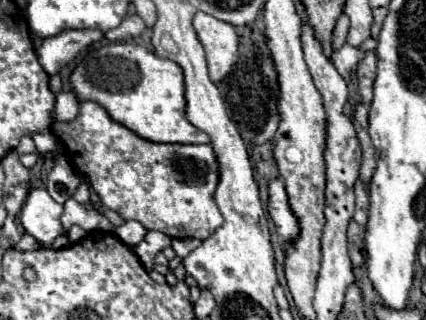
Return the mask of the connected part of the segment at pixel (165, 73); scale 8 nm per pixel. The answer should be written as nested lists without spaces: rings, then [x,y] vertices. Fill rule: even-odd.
[[[108,42],[104,46],[92,48],[86,54],[86,68],[84,60],[76,64],[68,78],[70,90],[78,96],[80,102],[92,100],[106,108],[110,118],[118,124],[124,124],[128,130],[132,130],[136,136],[158,142],[158,144],[208,144],[208,136],[194,128],[186,116],[184,116],[184,80],[182,80],[182,68],[166,58],[158,58],[154,52],[146,50],[144,46],[138,46],[134,42]]]

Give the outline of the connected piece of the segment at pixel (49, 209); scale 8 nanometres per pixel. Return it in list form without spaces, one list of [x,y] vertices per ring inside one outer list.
[[[32,188],[22,206],[22,226],[26,234],[34,236],[38,242],[52,244],[54,238],[62,234],[60,226],[62,204],[56,204],[44,188]]]

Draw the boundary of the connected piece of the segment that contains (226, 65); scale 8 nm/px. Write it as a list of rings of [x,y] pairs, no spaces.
[[[204,12],[194,16],[194,30],[206,52],[210,80],[218,84],[238,60],[238,34],[234,26]]]

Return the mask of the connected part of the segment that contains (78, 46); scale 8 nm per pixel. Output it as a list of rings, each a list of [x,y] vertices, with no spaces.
[[[62,30],[42,42],[38,50],[38,60],[48,76],[54,76],[62,66],[66,66],[74,56],[88,44],[102,38],[100,30]]]

